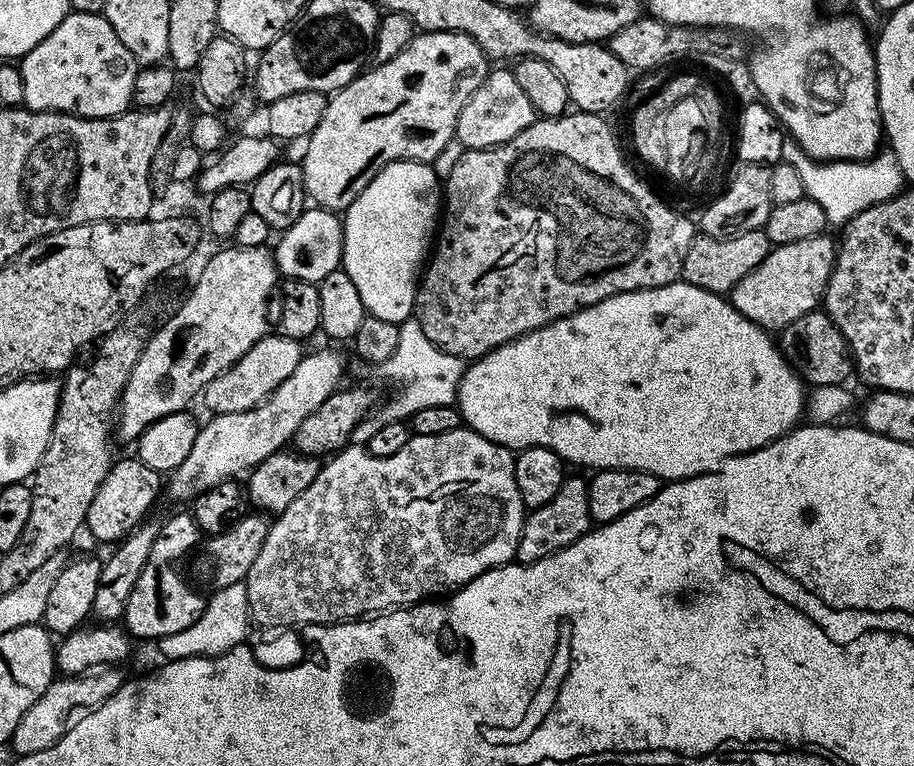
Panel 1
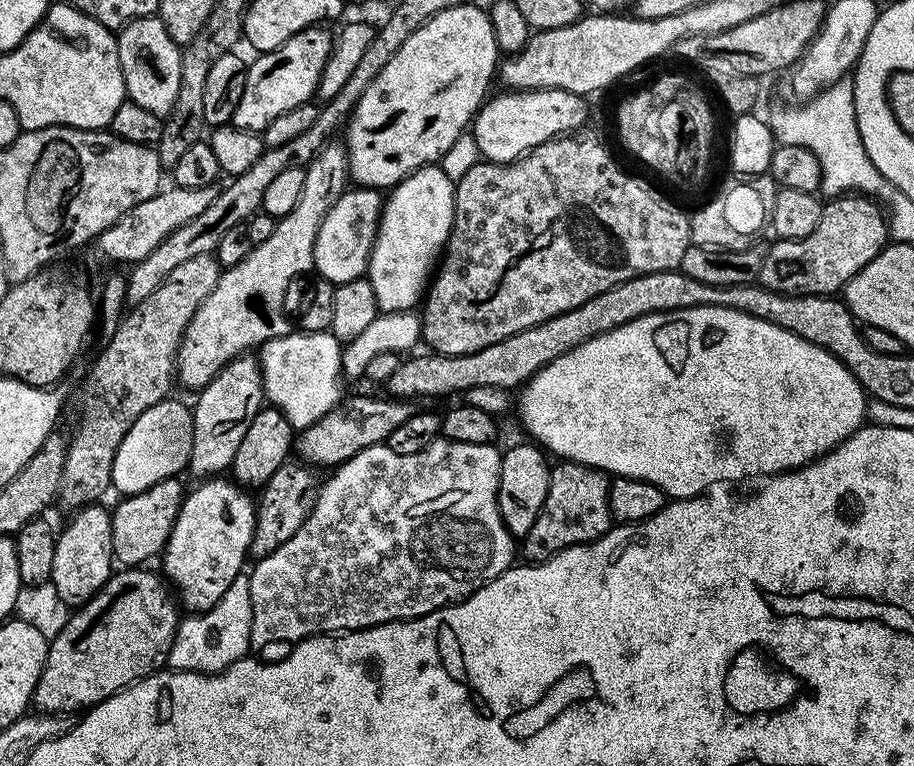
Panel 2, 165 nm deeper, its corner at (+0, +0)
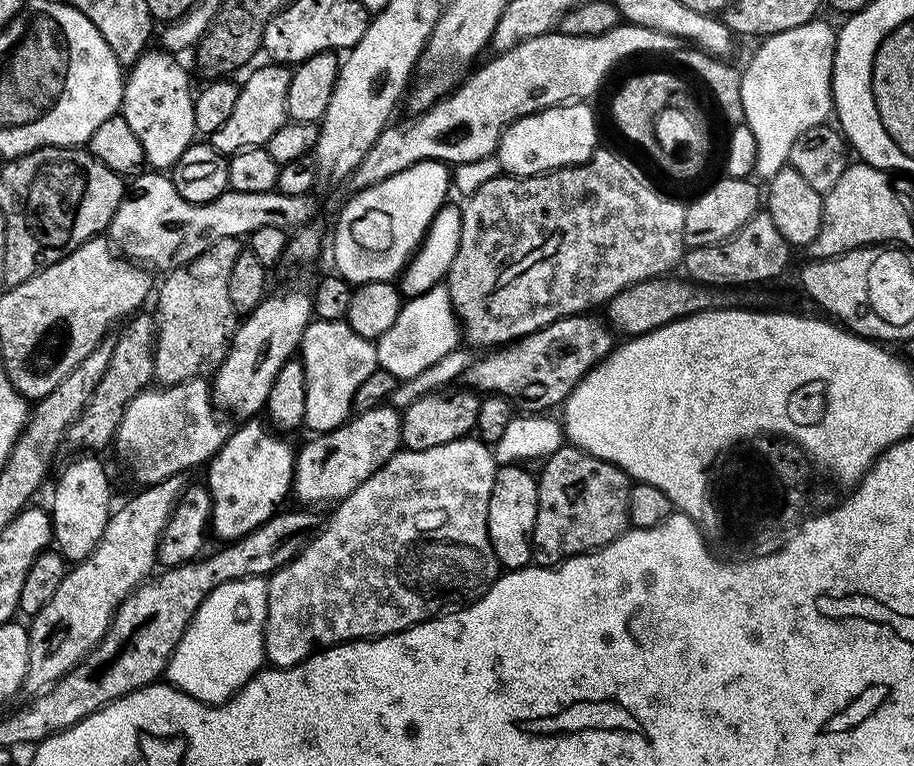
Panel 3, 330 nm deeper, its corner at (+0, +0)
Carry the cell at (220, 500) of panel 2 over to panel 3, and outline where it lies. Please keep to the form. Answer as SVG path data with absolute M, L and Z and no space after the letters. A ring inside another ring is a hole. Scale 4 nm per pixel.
M248 418L241 428L233 427L224 445L208 461L206 487L212 499L213 533L221 536L221 541L235 542L262 526L271 516L275 516L280 504L290 496L292 475L296 469L296 452L287 444L283 435L277 434L267 423L259 424L259 419Z

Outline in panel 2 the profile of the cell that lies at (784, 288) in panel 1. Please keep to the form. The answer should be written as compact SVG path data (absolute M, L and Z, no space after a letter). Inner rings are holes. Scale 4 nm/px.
M849 194L829 199L824 204L822 218L818 218L818 227L814 234L806 234L801 240L777 239L776 244L767 245L759 283L787 296L831 296L839 293L872 259L889 243L890 233L886 212L877 201L870 196Z

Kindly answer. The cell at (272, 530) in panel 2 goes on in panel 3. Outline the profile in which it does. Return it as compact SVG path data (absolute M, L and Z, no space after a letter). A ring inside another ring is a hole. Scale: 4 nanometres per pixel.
M392 406L356 412L334 430L313 435L313 440L306 441L304 449L296 452L296 469L292 475L291 487L294 496L304 503L301 505L332 506L354 494L354 490L358 490L358 486L362 486L370 474L382 467L395 452L401 451L400 417L401 413Z

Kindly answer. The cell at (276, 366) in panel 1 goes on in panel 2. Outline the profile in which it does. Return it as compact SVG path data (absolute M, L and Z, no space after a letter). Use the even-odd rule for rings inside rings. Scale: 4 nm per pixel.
M293 330L287 336L267 340L259 349L260 371L264 373L264 395L271 407L277 408L292 424L293 429L309 428L321 420L327 412L332 412L341 403L340 380L342 381L342 344L327 332L306 332Z

